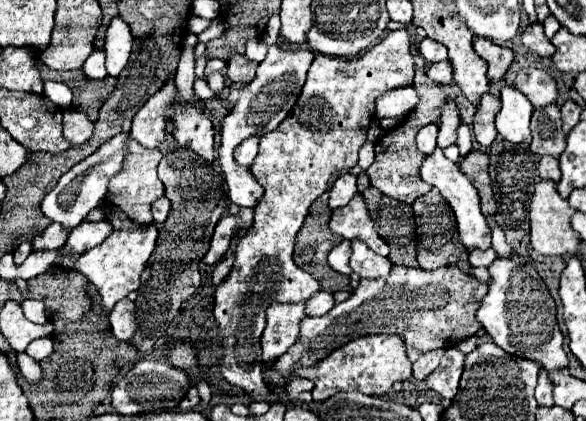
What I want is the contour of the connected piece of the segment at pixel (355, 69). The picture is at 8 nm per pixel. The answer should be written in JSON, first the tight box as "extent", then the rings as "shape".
{"extent":[214,30,414,404],"shape":[[[396,30],[390,32],[384,40],[370,46],[364,56],[354,60],[340,60],[340,58],[328,58],[324,54],[316,54],[310,70],[308,80],[304,84],[304,90],[288,118],[274,130],[260,138],[260,150],[254,158],[250,170],[256,176],[256,180],[264,186],[264,198],[254,208],[254,224],[248,230],[244,238],[238,240],[236,248],[236,260],[228,274],[228,278],[216,288],[214,298],[214,318],[220,328],[222,338],[222,358],[218,360],[218,368],[222,378],[246,390],[254,400],[266,400],[270,404],[276,402],[276,394],[266,386],[262,380],[262,350],[260,350],[260,334],[264,330],[264,312],[268,304],[272,302],[300,302],[308,300],[312,294],[320,290],[320,282],[312,278],[308,272],[298,268],[294,264],[294,238],[298,230],[304,224],[304,218],[308,214],[310,204],[328,190],[330,176],[338,172],[340,168],[354,168],[358,164],[358,152],[362,144],[366,142],[368,126],[374,118],[374,102],[378,96],[386,94],[388,90],[394,90],[396,86],[406,86],[414,80],[414,60],[410,54],[410,42],[408,42],[408,30]]]}

